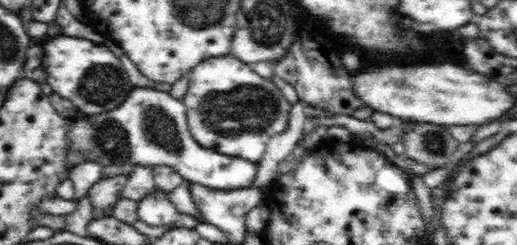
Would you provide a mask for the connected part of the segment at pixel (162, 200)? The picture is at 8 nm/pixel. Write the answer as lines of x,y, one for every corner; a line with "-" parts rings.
159,186
151,195
136,202
137,217
147,225
157,225
157,227
189,227
195,229
195,225
201,221
195,216
179,213
177,204
174,203
169,195

